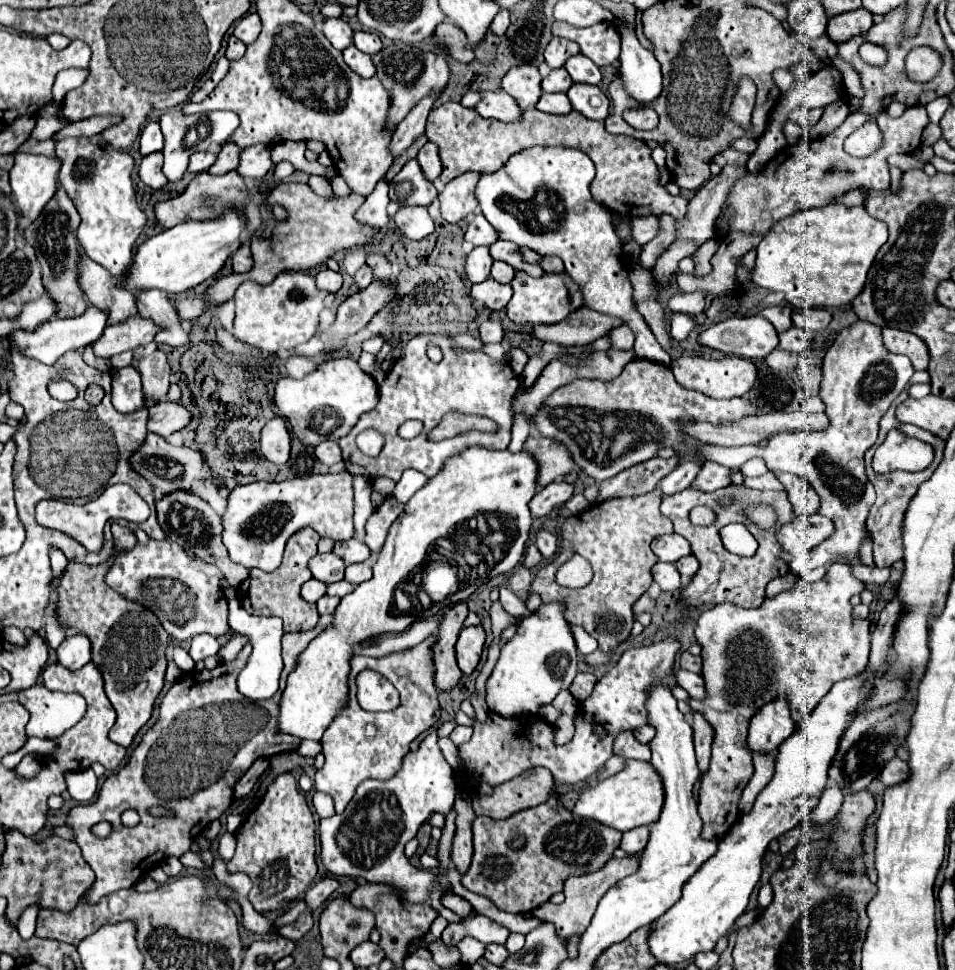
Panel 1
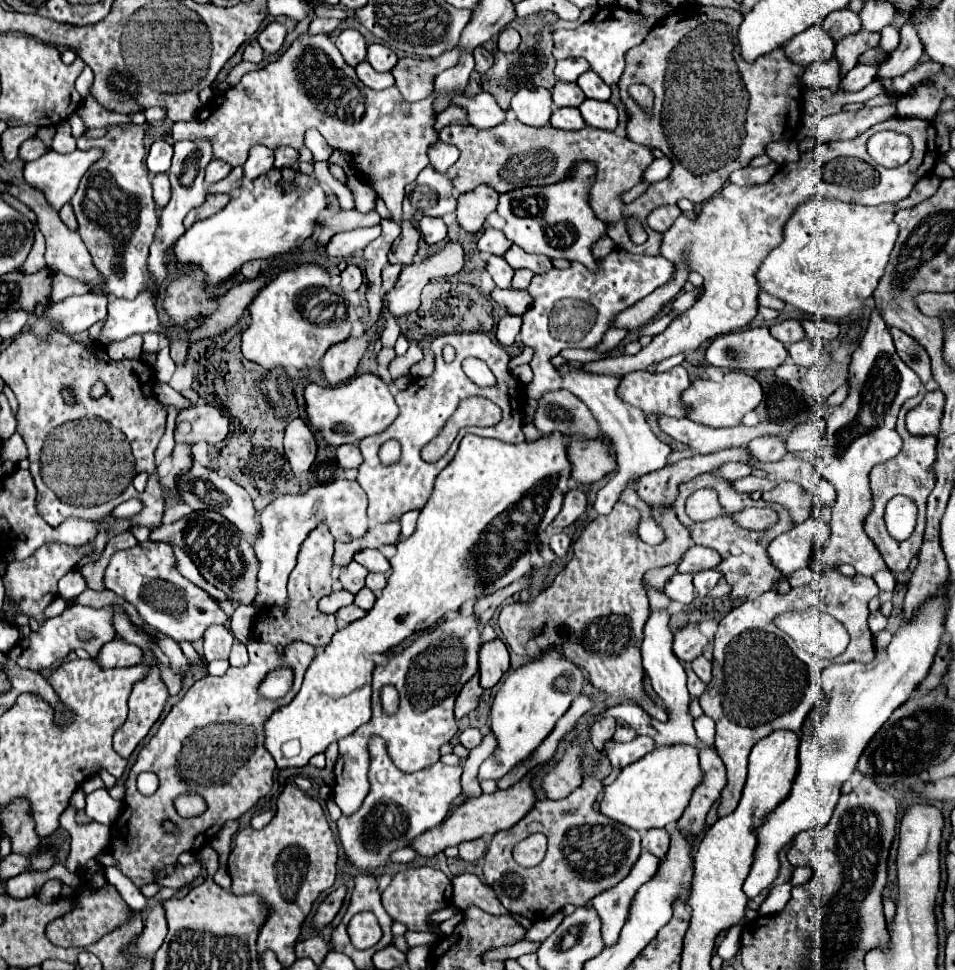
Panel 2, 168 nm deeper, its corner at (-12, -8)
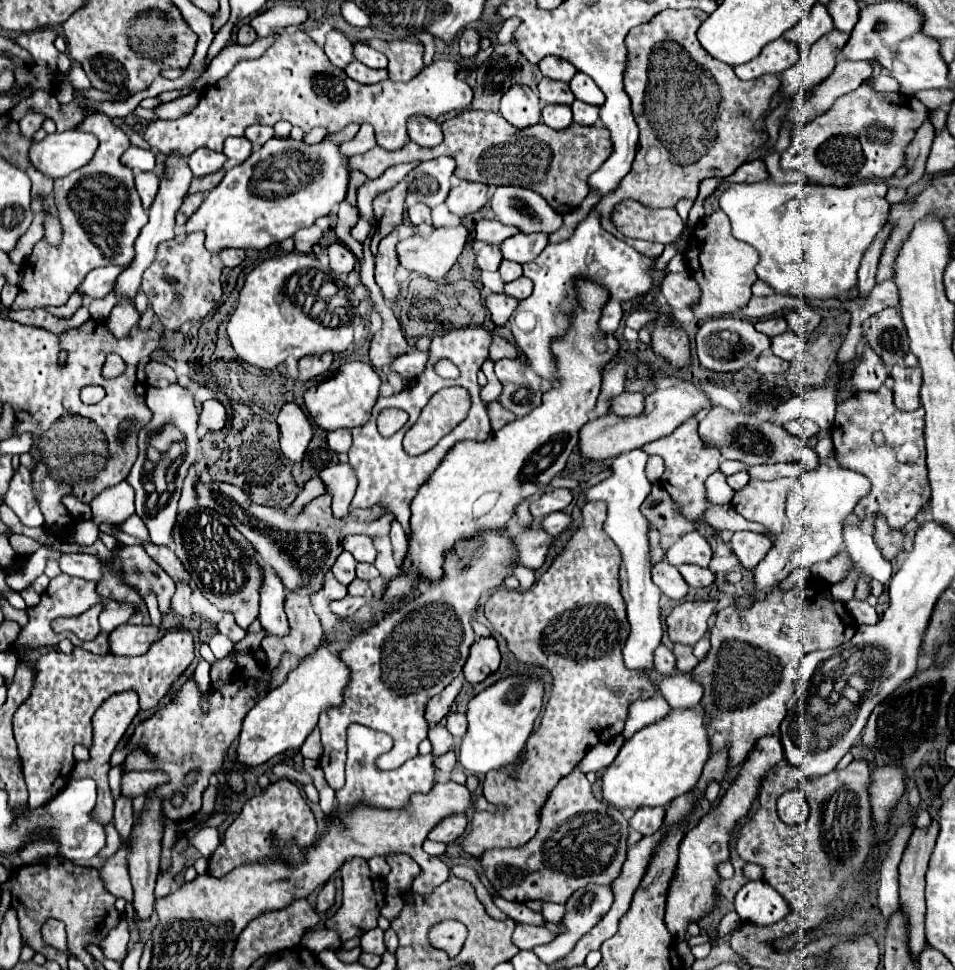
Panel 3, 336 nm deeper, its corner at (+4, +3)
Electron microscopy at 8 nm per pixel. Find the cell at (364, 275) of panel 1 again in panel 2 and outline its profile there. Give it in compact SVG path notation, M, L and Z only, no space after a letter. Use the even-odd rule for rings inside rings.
M386 265L382 269L382 289L384 291L390 291L396 285L400 271L402 271L402 265Z

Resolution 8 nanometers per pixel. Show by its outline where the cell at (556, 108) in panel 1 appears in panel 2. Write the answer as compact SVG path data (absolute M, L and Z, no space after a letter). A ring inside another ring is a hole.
M572 107L554 109L550 123L552 123L552 127L562 129L562 131L578 131L578 129L584 129L586 127L580 111L578 109L572 109Z

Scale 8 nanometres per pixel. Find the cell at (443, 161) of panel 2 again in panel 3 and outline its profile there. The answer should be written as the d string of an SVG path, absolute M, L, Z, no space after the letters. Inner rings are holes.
M416 116L408 122L408 134L410 134L412 142L416 142L418 146L424 146L424 148L434 148L442 140L440 126L434 120L424 118L424 116Z

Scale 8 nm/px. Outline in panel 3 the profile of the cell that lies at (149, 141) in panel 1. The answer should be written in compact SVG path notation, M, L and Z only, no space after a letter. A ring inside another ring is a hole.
M130 146L124 154L122 154L122 164L132 168L132 170L142 170L142 172L150 172L156 166L156 152L154 150L146 150L146 148L136 148Z

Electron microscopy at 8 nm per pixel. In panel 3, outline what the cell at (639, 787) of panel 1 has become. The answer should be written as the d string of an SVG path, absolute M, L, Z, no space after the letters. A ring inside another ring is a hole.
M672 710L664 720L654 722L624 742L616 760L604 768L602 796L620 810L638 810L644 806L666 806L676 796L692 790L700 780L702 768L710 756L704 710Z

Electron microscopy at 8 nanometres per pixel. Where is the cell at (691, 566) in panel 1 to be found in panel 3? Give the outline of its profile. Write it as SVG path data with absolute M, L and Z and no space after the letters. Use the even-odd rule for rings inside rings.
M682 564L678 566L682 578L688 582L688 586L692 588L702 588L714 582L714 574L708 568L700 568L696 564Z

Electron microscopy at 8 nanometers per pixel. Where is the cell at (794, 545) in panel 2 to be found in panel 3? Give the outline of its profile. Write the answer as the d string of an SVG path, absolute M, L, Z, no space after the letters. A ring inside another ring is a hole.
M734 532L730 544L740 564L748 570L756 568L756 564L772 548L772 540L766 534L758 534L758 532Z

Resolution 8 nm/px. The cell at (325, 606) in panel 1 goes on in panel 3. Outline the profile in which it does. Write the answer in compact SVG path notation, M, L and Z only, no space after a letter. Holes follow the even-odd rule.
M346 596L342 600L334 600L330 602L330 610L336 614L336 616L352 616L356 610L360 610L364 606L364 598L352 598L352 596Z

